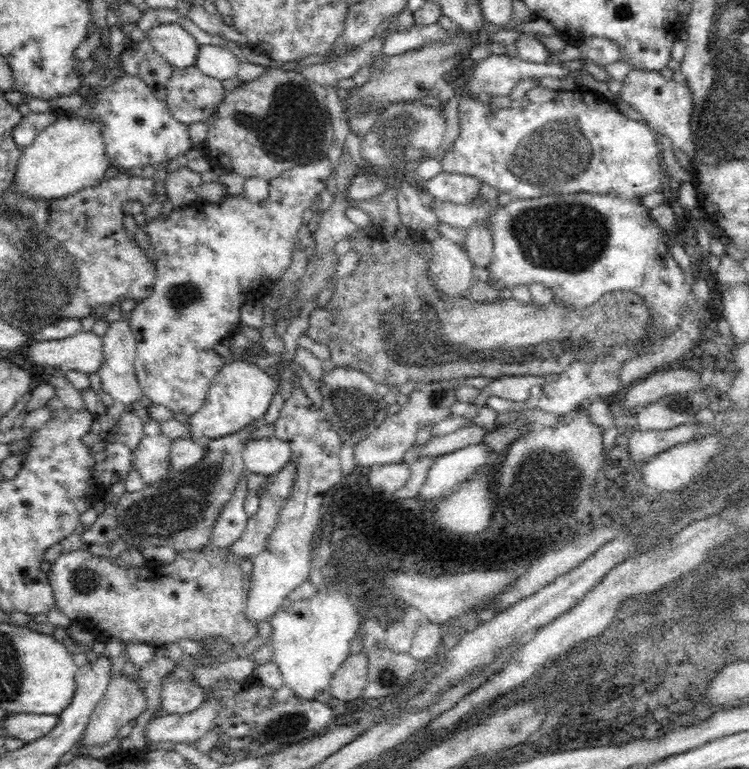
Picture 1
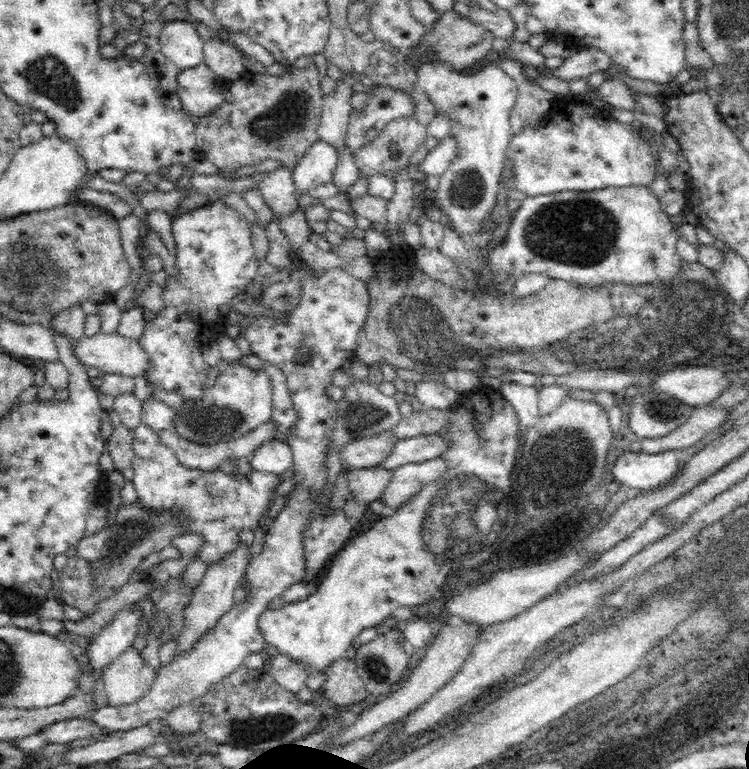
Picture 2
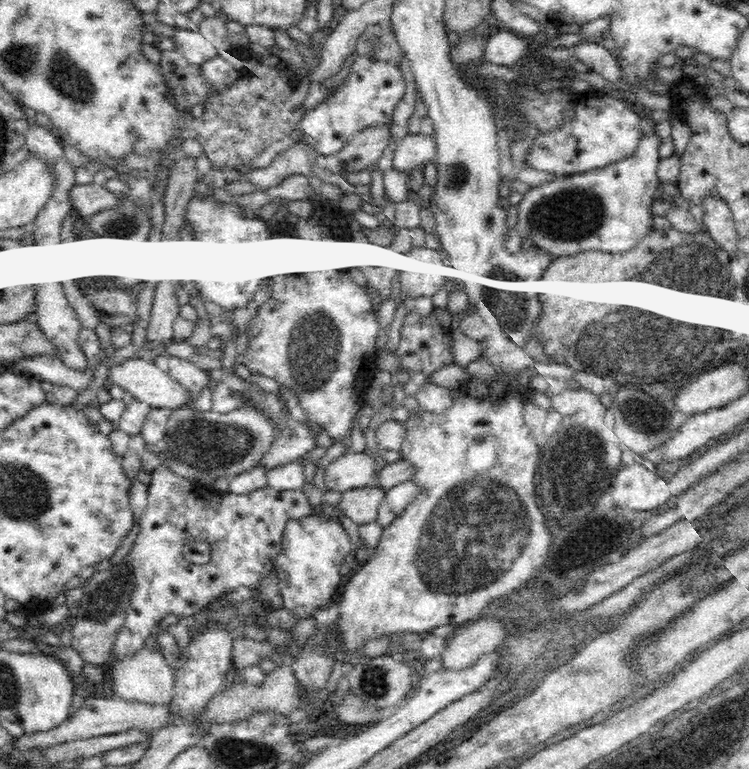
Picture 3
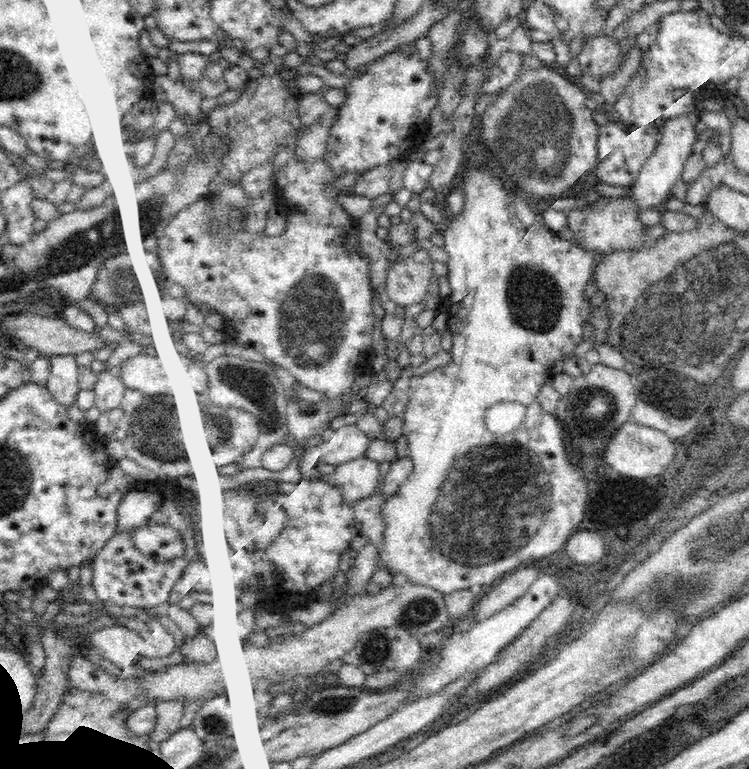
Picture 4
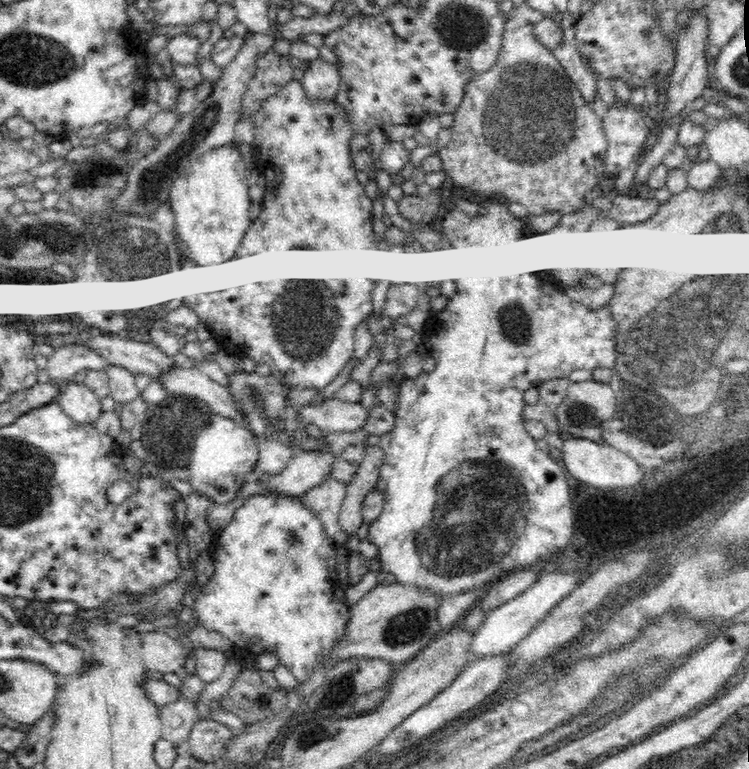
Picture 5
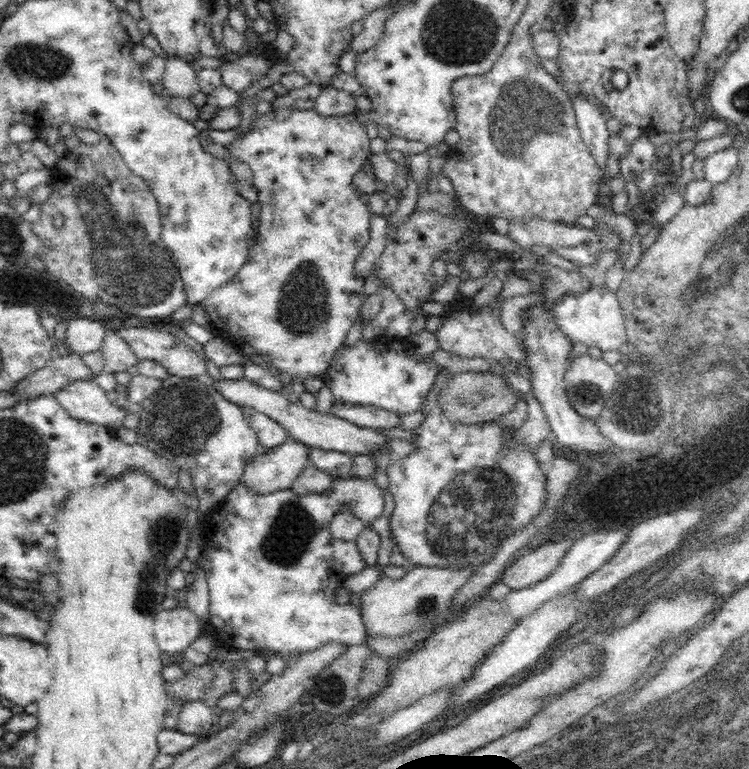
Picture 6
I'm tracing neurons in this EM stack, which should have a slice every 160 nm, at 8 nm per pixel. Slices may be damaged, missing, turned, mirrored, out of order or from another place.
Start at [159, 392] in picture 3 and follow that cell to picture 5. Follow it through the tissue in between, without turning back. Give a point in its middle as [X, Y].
[179, 381]

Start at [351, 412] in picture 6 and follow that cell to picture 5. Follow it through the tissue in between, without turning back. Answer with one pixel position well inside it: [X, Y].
[335, 415]

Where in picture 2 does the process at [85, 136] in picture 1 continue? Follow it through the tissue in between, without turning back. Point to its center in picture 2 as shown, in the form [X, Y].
[45, 175]

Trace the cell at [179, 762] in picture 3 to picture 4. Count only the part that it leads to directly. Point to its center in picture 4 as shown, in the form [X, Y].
[181, 752]

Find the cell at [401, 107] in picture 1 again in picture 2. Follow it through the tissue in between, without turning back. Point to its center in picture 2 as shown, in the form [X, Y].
[392, 149]

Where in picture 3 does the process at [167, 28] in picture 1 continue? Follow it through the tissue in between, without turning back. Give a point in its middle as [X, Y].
[195, 46]

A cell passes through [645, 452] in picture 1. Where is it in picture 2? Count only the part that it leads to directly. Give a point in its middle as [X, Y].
[704, 420]

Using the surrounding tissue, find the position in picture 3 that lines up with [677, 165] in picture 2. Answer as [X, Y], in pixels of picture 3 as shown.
[669, 140]

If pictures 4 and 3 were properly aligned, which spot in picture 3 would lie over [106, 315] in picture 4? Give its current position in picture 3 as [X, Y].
[125, 332]

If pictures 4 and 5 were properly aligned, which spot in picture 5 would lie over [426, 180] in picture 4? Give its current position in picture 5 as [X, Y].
[416, 162]

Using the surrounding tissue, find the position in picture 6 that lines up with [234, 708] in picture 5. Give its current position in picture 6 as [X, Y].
[233, 688]

